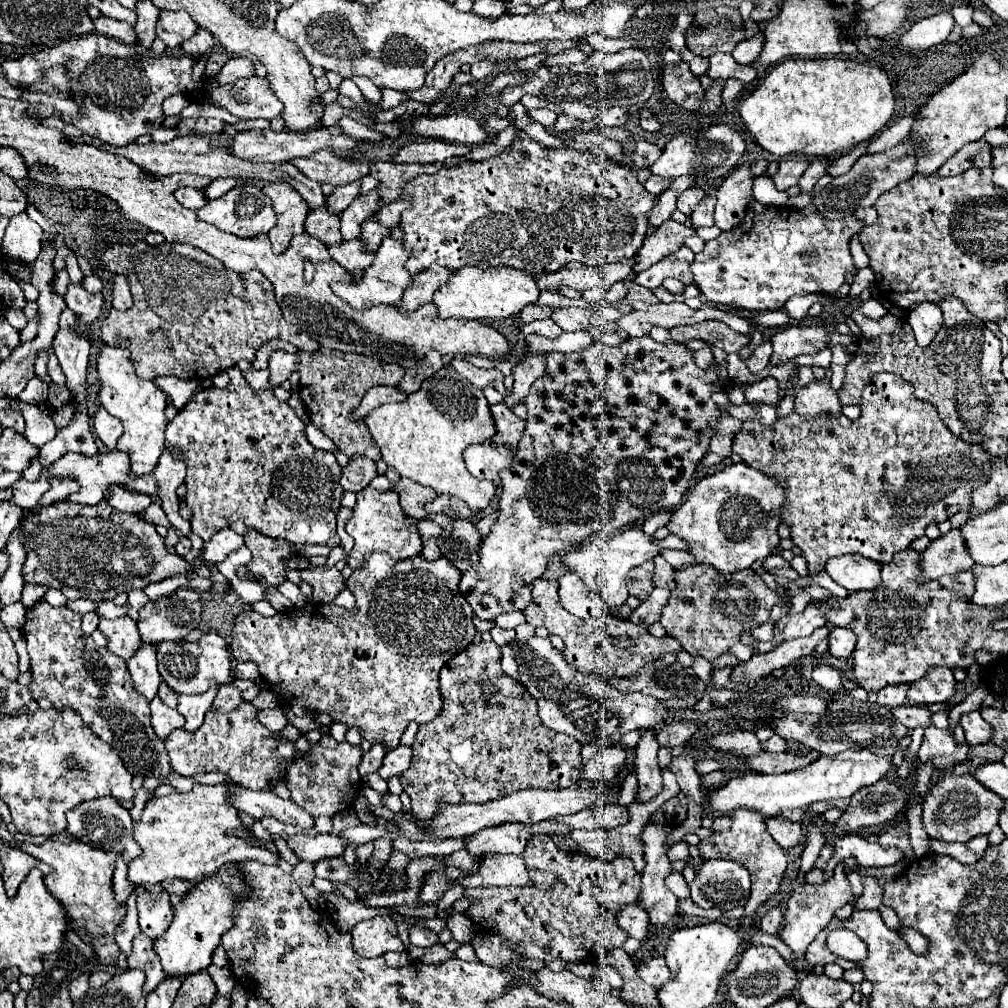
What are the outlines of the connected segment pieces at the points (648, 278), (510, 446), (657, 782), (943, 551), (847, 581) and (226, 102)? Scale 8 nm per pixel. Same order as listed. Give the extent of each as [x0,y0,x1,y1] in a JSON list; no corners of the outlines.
[[634,246,694,290],[464,402,524,486],[634,730,662,802],[920,530,974,580],[826,554,882,592],[208,76,282,120]]

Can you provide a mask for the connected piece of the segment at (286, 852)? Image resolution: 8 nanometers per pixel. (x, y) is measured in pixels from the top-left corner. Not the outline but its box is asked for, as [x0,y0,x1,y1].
[272,836,298,864]

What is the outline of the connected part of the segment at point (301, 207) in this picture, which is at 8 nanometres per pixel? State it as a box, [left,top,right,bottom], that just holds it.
[262,180,310,254]

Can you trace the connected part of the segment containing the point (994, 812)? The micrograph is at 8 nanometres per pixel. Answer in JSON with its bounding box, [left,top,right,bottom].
[922,774,1004,842]

